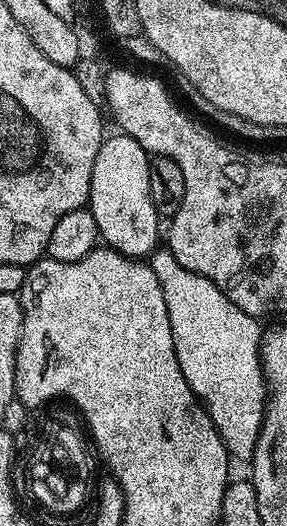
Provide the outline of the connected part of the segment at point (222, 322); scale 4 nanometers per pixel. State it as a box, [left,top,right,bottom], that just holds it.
[148,247,268,461]

